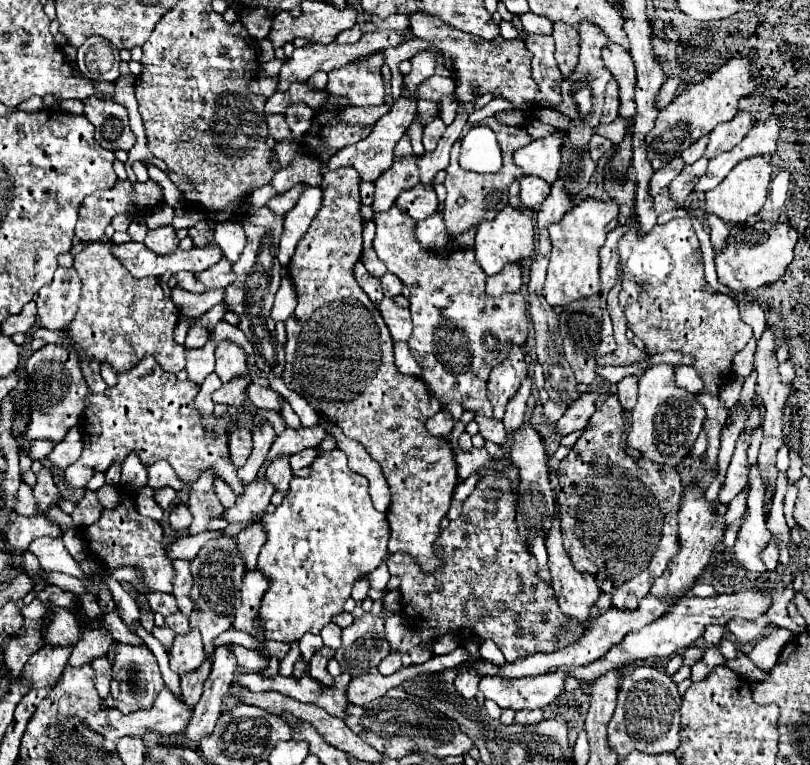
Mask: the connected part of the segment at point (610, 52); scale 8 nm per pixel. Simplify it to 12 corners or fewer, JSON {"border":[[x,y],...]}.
{"border":[[608,43],[602,59],[620,87],[620,115],[636,115],[634,61]]}

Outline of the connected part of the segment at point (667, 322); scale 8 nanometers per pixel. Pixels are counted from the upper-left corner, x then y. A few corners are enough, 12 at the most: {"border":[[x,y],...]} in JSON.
{"border":[[690,219],[620,239],[618,299],[650,353],[694,357],[702,459],[730,409],[718,395],[752,339],[704,279]]}

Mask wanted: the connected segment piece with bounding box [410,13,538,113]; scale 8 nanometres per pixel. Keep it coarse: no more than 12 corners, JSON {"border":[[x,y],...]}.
{"border":[[414,13],[418,39],[454,65],[458,101],[488,91],[534,113],[538,91],[522,39],[480,41]]}

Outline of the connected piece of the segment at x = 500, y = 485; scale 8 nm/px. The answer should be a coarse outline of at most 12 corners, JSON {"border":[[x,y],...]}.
{"border":[[486,473],[436,539],[444,567],[404,553],[402,619],[432,651],[470,629],[506,661],[570,645],[520,539],[512,487]]}

